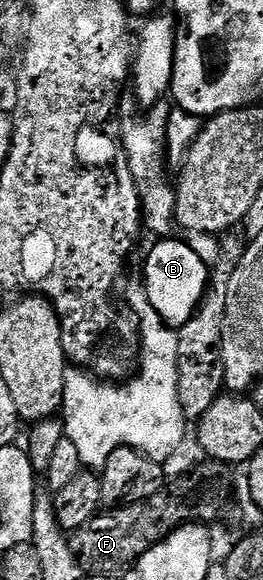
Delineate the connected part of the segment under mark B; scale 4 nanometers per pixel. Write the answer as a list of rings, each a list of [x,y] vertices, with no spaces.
[[[171,237],[155,242],[156,245],[151,249],[142,269],[142,276],[151,305],[169,328],[179,329],[200,306],[204,290],[208,288],[210,269],[202,263],[202,259],[198,259],[198,255],[194,255],[187,240],[176,240],[177,238]]]

